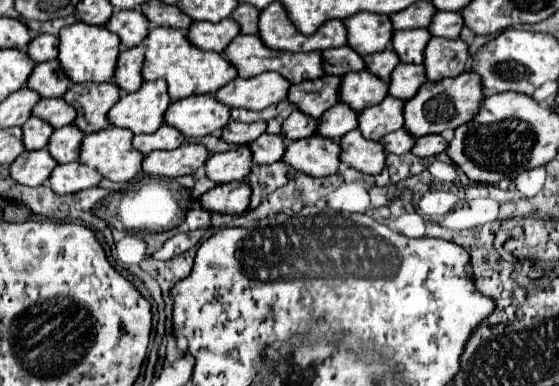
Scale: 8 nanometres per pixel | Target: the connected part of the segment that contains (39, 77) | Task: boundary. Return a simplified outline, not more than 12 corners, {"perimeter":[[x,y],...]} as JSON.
{"perimeter":[[55,59],[39,63],[27,87],[41,97],[63,97],[71,81]]}

